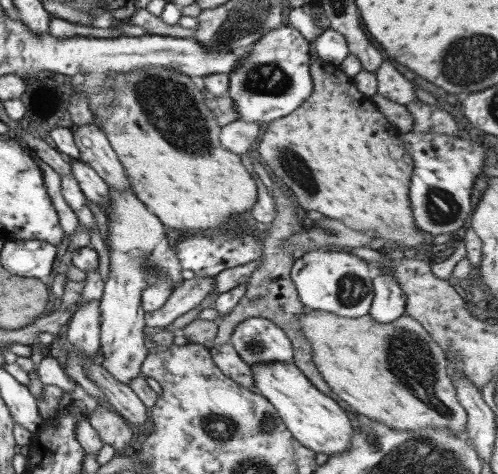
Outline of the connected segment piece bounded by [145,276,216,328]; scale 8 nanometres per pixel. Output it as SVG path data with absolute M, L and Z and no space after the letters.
M194 277L176 287L162 308L145 313L145 326L164 328L178 316L190 312L214 290L215 277Z

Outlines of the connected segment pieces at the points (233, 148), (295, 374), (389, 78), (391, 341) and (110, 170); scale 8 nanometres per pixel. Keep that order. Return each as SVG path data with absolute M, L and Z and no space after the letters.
M240 119L225 124L221 128L220 144L224 144L224 149L234 154L246 155L253 149L263 126L260 122L246 122Z
M260 363L250 367L257 392L274 405L287 429L299 443L316 454L323 452L330 456L349 451L355 426L352 427L350 418L338 403L316 388L295 363Z
M384 60L376 70L376 79L378 80L377 93L384 98L404 106L420 101L414 92L414 84L402 76L388 60Z
M304 308L301 329L313 348L313 361L322 378L333 392L360 414L397 431L448 429L453 435L466 438L468 415L457 399L455 386L448 374L447 356L430 333L409 314L404 313L392 322L381 323L370 314L346 318Z
M96 118L90 124L78 126L74 141L81 158L105 180L105 183L117 191L129 191L131 188L127 174L118 156L108 142L108 136L99 127Z

